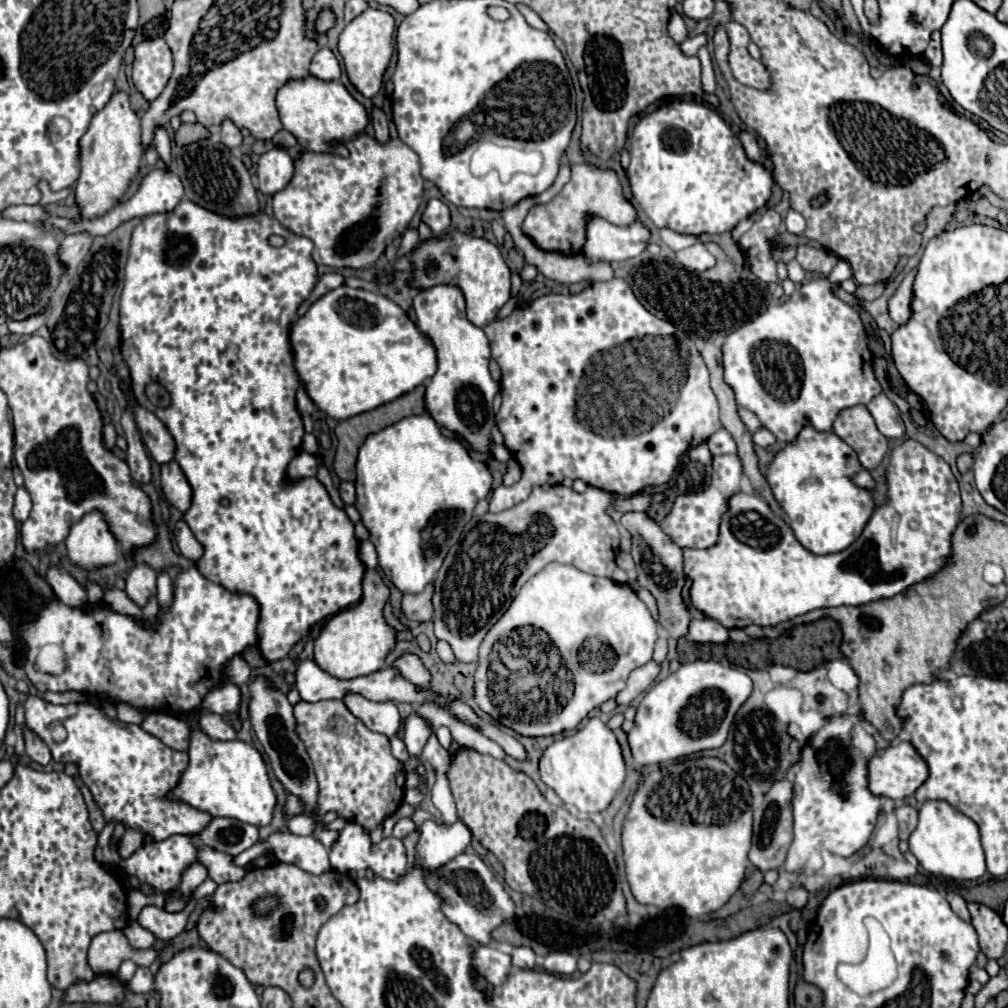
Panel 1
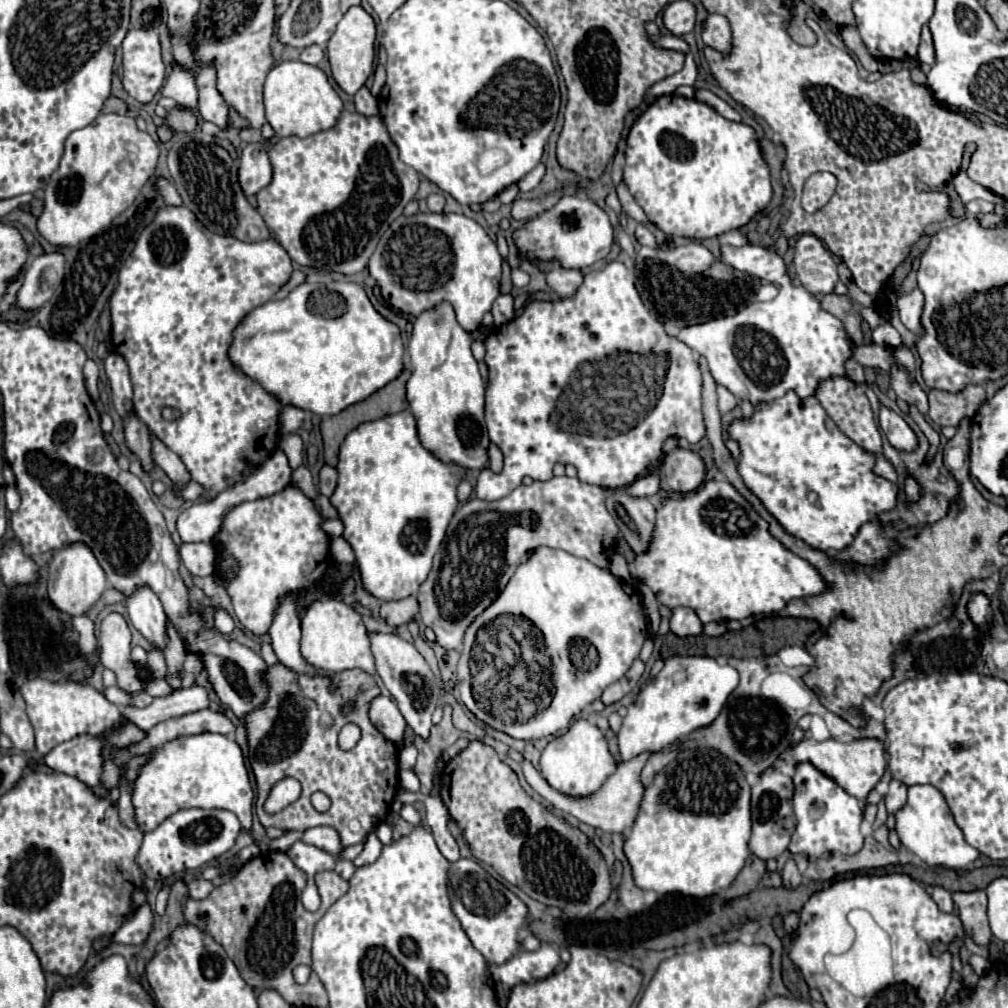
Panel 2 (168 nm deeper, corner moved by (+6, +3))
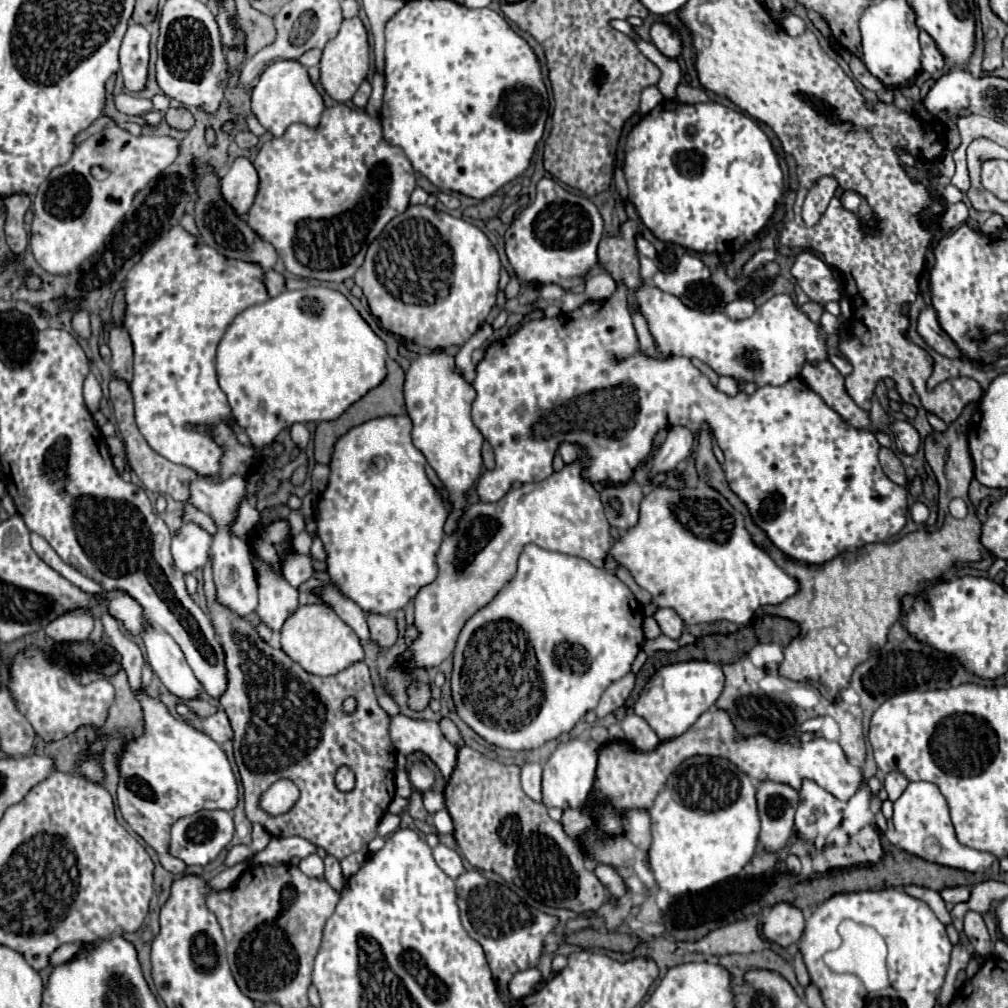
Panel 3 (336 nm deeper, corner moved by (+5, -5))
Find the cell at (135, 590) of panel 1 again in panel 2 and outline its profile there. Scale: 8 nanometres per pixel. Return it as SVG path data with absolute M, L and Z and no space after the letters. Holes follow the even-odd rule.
M140 588L134 596L126 598L126 612L132 626L148 640L150 646L158 650L168 646L166 614L158 596L150 588Z

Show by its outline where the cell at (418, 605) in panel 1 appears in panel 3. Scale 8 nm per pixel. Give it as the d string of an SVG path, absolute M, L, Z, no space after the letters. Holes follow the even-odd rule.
M367 614L367 624L369 624L371 638L375 644L379 644L383 648L391 648L397 642L399 628L397 628L397 620L393 616Z

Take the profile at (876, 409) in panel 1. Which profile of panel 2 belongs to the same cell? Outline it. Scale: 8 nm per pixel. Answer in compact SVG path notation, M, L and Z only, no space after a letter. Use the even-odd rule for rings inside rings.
M880 406L878 420L880 420L880 428L884 430L890 444L896 450L914 452L914 448L918 448L918 438L916 438L914 430L906 424L906 420L902 416L898 416L896 412L892 412L886 406Z

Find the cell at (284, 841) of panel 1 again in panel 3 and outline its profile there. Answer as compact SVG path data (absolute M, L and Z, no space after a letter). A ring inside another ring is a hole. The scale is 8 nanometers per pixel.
M311 854L299 862L299 868L309 878L321 878L323 876L323 860L317 854Z

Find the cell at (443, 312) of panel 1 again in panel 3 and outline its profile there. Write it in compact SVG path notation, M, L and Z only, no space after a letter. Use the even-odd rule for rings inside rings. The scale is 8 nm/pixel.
M433 350L429 354L419 354L415 360L411 360L405 380L407 416L413 422L411 436L415 448L423 452L429 466L437 472L437 476L443 480L445 488L451 494L453 510L445 526L447 534L455 530L455 518L459 518L459 514L463 512L461 508L467 490L475 484L483 468L481 458L483 436L471 420L471 404L475 396L477 396L475 388L457 370L455 358L451 354L443 350Z

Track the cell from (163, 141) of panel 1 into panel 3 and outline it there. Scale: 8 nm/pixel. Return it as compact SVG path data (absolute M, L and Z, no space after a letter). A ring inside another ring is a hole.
M131 24L123 38L119 52L121 74L125 80L125 88L131 92L141 92L147 86L149 38L151 34L139 24Z

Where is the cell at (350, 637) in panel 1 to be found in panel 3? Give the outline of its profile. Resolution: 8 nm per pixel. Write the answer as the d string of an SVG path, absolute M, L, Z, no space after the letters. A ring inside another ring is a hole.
M311 604L301 606L281 630L281 646L283 652L297 662L301 668L315 676L333 676L341 670L349 668L355 662L365 660L365 650L357 638L357 634L333 612L331 606Z

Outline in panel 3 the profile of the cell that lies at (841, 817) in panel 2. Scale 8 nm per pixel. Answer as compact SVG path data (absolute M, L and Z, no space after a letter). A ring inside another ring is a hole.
M803 780L799 790L799 808L795 812L795 828L801 840L827 840L829 832L843 822L845 804L823 790L817 782Z

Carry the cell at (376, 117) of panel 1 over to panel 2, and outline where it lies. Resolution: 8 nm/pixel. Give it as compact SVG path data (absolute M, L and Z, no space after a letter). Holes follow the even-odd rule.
M362 86L356 94L354 94L354 104L356 104L356 112L364 114L364 116L374 116L378 114L378 102L376 98L370 94L370 90L366 86Z

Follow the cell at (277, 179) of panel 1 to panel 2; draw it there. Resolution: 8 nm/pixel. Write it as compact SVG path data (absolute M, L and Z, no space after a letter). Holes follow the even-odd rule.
M246 144L240 154L238 182L246 196L254 196L266 184L270 184L272 166L262 144Z

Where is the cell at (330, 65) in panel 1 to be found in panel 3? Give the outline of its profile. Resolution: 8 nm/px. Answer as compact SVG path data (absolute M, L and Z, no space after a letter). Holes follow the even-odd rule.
M309 50L309 52L305 52L305 54L299 58L299 62L301 62L305 68L319 66L319 62L321 62L321 50Z

